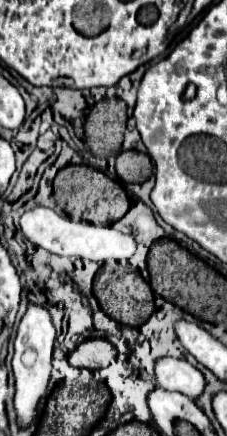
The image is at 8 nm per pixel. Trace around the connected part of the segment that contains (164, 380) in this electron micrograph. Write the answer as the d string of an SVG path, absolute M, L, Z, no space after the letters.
M172 357L156 361L156 379L162 389L188 395L194 401L202 395L206 385L204 375L194 365L190 365L186 359Z

